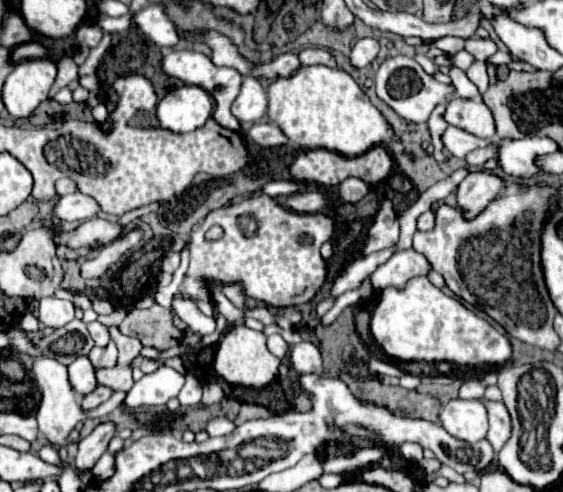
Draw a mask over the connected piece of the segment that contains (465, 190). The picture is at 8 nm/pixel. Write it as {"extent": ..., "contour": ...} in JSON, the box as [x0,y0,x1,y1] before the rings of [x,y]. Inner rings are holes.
{"extent":[457,171,503,219],"contour":[[[489,171],[469,173],[457,189],[457,207],[465,219],[475,219],[497,195],[503,181]]]}

